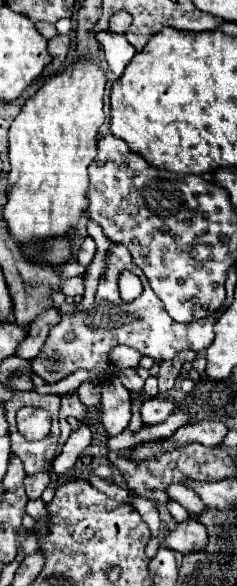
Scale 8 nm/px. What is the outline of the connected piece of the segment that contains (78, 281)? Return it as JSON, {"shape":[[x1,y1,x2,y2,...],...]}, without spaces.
{"shape":[[72,277,70,281,64,281,62,293,64,293,64,295,68,295,68,297,82,295,82,293,84,293,84,279,82,279,82,277]]}

